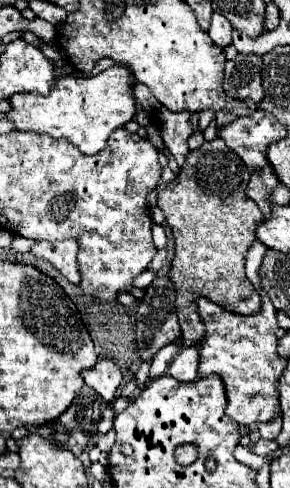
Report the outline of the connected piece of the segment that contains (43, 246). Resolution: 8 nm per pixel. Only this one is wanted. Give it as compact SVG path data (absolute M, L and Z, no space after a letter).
M76 239L38 241L32 247L32 253L36 257L50 261L70 283L80 285L80 271L78 271L78 263L76 263L76 253L78 253Z

